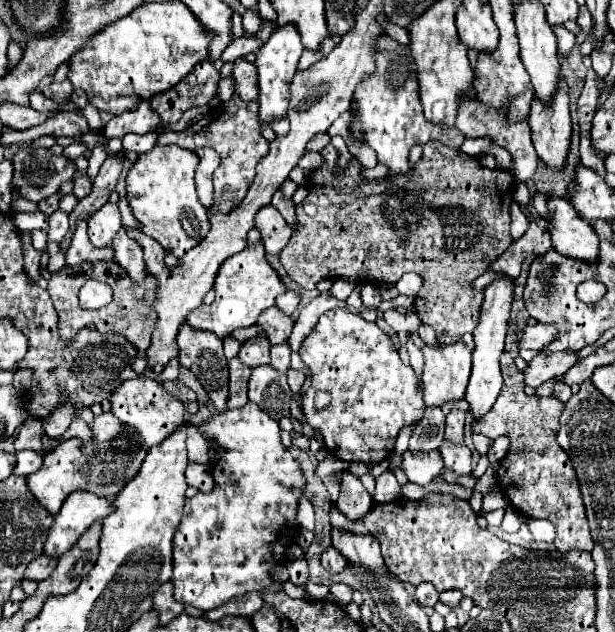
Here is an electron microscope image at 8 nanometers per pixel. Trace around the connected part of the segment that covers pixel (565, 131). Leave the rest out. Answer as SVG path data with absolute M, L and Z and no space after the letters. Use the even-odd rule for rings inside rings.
M562 71L558 75L558 95L554 97L554 103L550 103L550 107L542 107L542 103L534 99L528 121L536 153L550 169L564 167L572 133L572 121L568 111L568 83Z

